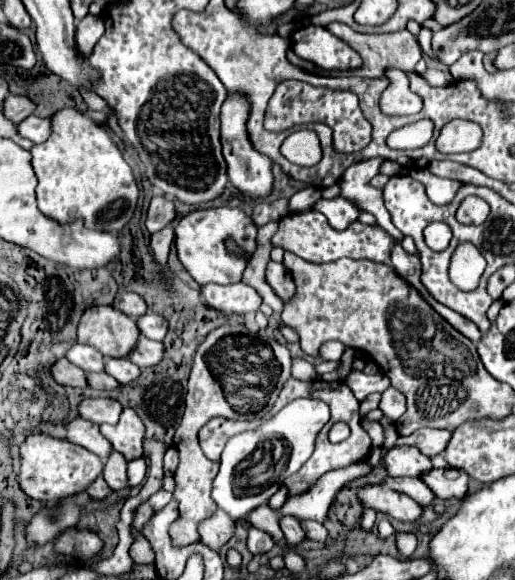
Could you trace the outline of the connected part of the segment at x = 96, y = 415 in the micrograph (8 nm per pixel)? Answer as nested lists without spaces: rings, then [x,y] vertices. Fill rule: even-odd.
[[[86,398],[80,402],[78,412],[82,418],[94,422],[94,424],[116,424],[122,414],[122,404],[114,402],[110,398]]]

